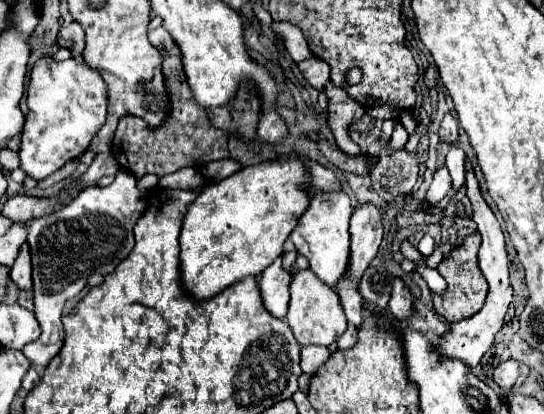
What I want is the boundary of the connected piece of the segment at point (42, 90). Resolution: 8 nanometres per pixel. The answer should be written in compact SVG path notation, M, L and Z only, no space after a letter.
M42 56L30 74L28 84L28 116L20 144L20 168L42 180L78 158L90 144L92 136L106 120L106 84L100 72L80 66L76 60L54 60Z

